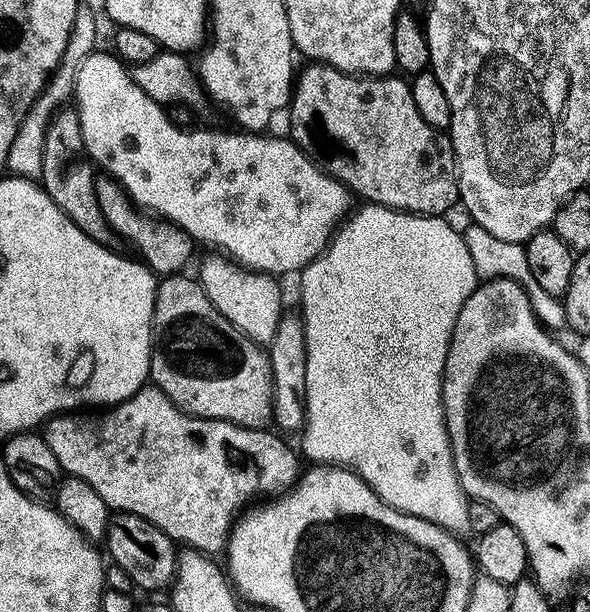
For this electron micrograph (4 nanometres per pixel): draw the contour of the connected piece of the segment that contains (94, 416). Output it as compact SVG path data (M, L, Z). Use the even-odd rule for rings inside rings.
M155 386L142 387L120 404L105 407L103 410L92 410L87 414L57 414L43 425L42 435L46 446L50 446L54 458L58 458L61 473L74 478L82 478L82 482L90 482L90 486L94 486L94 490L98 490L98 494L102 494L102 502L106 502L109 509L138 514L138 518L146 518L146 522L154 522L154 526L158 526L158 530L166 533L171 540L205 554L217 554L216 552L222 551L227 546L228 535L232 532L232 523L235 522L236 515L251 500L256 500L259 496L275 498L281 492L288 491L299 480L302 471L301 457L298 452L298 457L296 457L295 450L284 441L287 439L283 435L262 428L243 428L225 420L203 420L197 416L188 416L181 408L174 406L174 402L170 402L170 398L166 398L166 394L162 394L162 390Z

